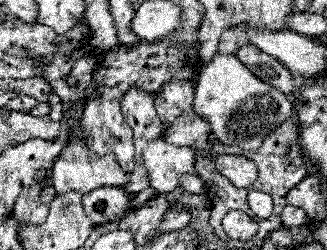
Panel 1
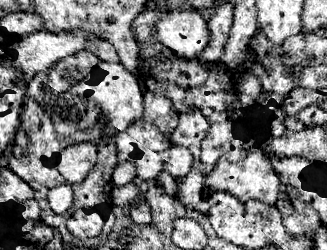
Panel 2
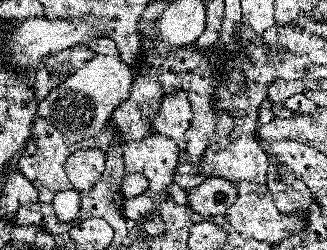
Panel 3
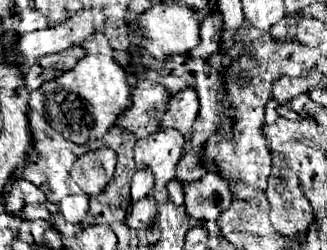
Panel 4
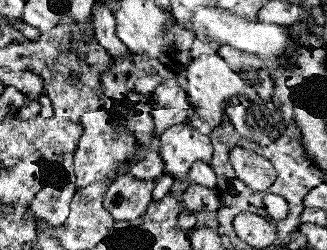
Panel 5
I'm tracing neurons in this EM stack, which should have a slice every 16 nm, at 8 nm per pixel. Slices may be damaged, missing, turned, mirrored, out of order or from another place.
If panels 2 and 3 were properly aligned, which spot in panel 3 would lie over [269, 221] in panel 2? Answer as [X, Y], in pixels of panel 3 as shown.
[262, 200]

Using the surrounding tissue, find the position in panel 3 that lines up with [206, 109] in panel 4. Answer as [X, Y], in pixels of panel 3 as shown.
[198, 118]

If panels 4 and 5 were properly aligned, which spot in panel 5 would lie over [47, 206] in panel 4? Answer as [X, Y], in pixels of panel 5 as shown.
[301, 209]

